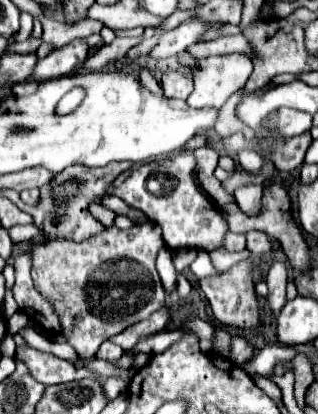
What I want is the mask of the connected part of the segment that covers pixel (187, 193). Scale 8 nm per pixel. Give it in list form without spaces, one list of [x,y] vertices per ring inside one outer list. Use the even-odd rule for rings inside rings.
[[[181,151],[181,153],[177,153],[177,155],[173,155],[173,157],[169,157],[169,159],[163,159],[163,161],[149,161],[149,163],[137,163],[137,165],[133,165],[131,167],[131,175],[125,179],[125,183],[121,185],[121,187],[117,187],[115,189],[115,195],[117,197],[121,197],[129,207],[135,207],[135,209],[139,209],[139,211],[143,211],[153,223],[157,223],[161,229],[163,229],[163,239],[165,239],[165,243],[167,243],[167,247],[169,249],[183,249],[183,247],[203,247],[203,249],[207,249],[207,251],[213,251],[213,249],[219,249],[221,245],[223,245],[223,241],[225,241],[225,235],[227,235],[227,231],[229,231],[229,225],[227,225],[227,221],[225,221],[225,217],[221,215],[221,211],[219,209],[215,209],[215,203],[203,193],[203,189],[199,187],[199,183],[197,183],[197,179],[195,179],[195,165],[197,165],[197,161],[195,161],[195,155],[191,153],[191,151]],[[165,167],[171,167],[171,175],[165,175],[163,173],[163,169]],[[159,173],[163,173],[163,195],[153,195],[153,193],[149,193],[147,191],[147,185],[145,185],[145,181],[149,179],[149,177],[157,177]]]

